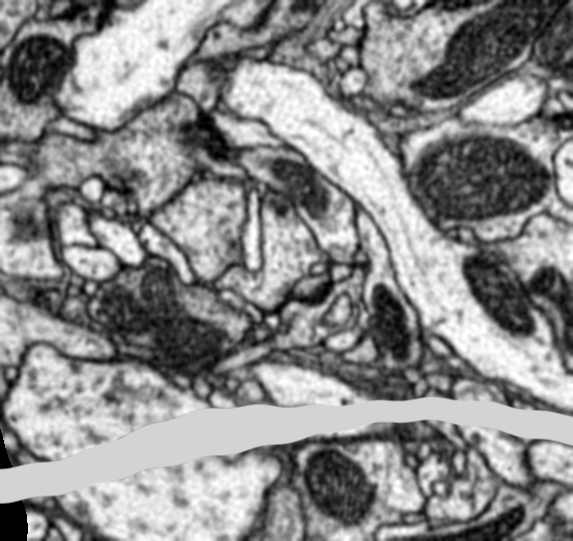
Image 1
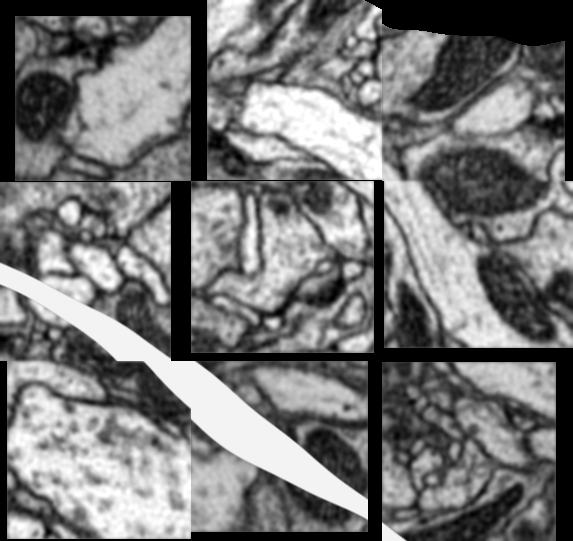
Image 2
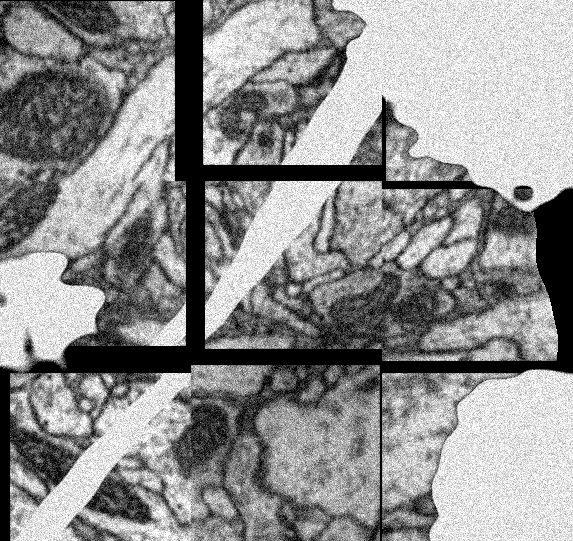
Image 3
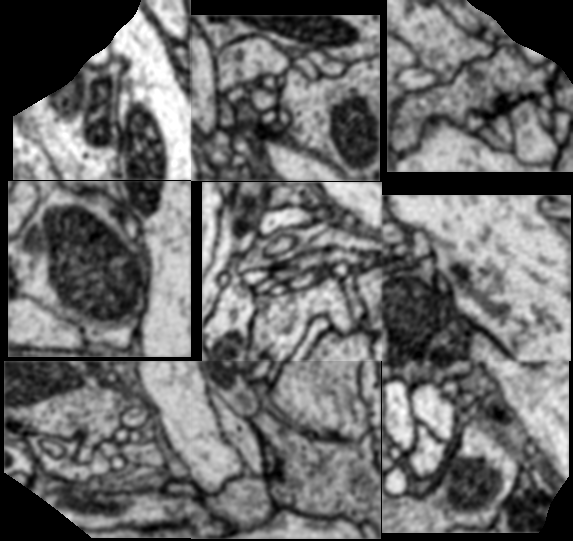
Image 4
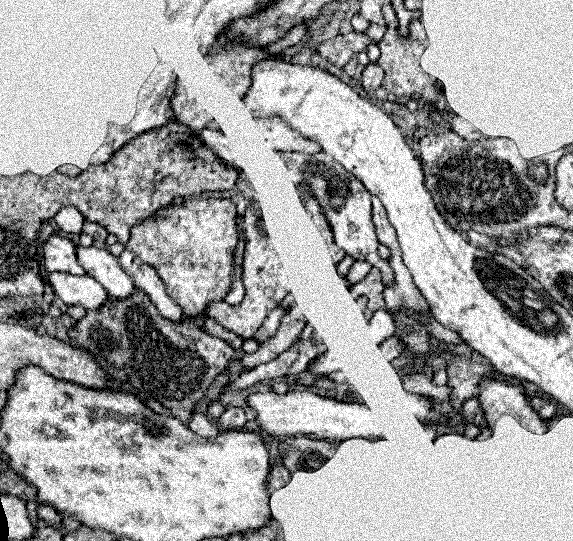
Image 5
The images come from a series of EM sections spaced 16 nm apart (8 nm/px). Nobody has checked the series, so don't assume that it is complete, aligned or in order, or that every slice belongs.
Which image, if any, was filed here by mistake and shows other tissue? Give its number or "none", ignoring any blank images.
none

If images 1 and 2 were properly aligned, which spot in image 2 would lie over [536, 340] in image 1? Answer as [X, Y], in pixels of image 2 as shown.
[557, 343]

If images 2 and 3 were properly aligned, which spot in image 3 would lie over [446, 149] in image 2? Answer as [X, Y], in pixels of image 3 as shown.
[84, 72]

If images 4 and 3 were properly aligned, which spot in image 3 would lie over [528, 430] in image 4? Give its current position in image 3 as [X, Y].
[537, 295]

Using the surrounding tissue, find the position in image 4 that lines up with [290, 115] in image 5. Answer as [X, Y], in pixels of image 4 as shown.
[212, 432]

